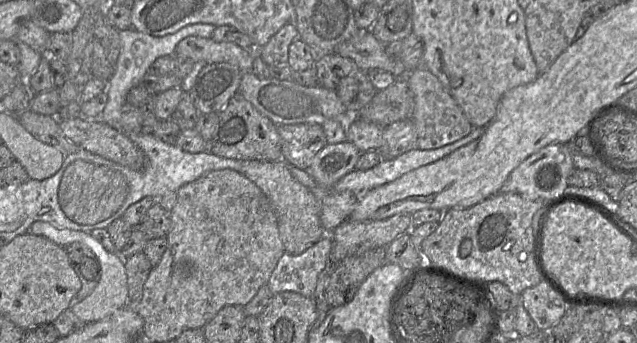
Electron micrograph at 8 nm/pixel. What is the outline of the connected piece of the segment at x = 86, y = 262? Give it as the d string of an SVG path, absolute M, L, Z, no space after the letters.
M73 242L65 251L70 265L81 281L81 289L71 300L70 308L92 293L101 277L101 263L95 253L84 243Z

